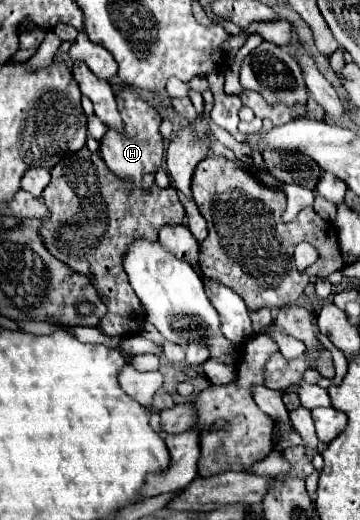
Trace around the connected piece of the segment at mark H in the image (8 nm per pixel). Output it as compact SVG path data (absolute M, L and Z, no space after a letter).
M131 89L117 91L117 105L125 123L125 133L107 131L105 137L101 139L99 153L113 175L117 175L121 181L129 181L141 191L149 191L149 187L153 185L155 173L163 161L163 137L159 135L161 115L139 93Z

